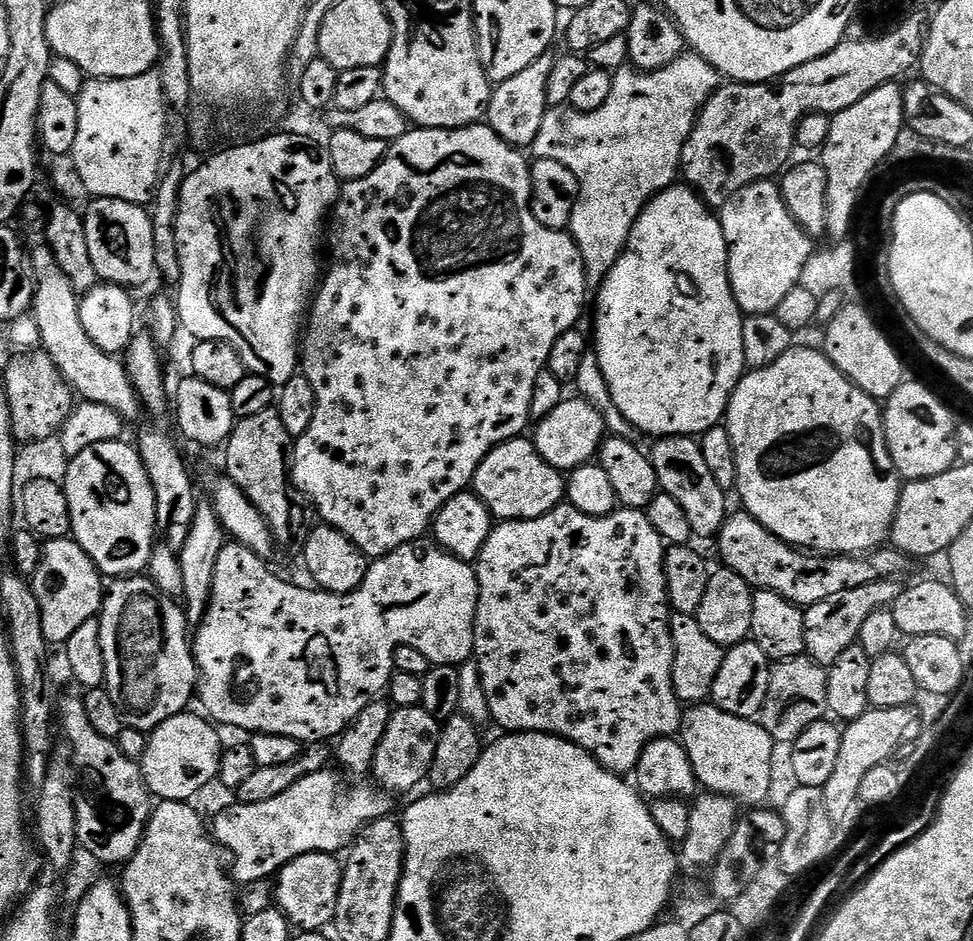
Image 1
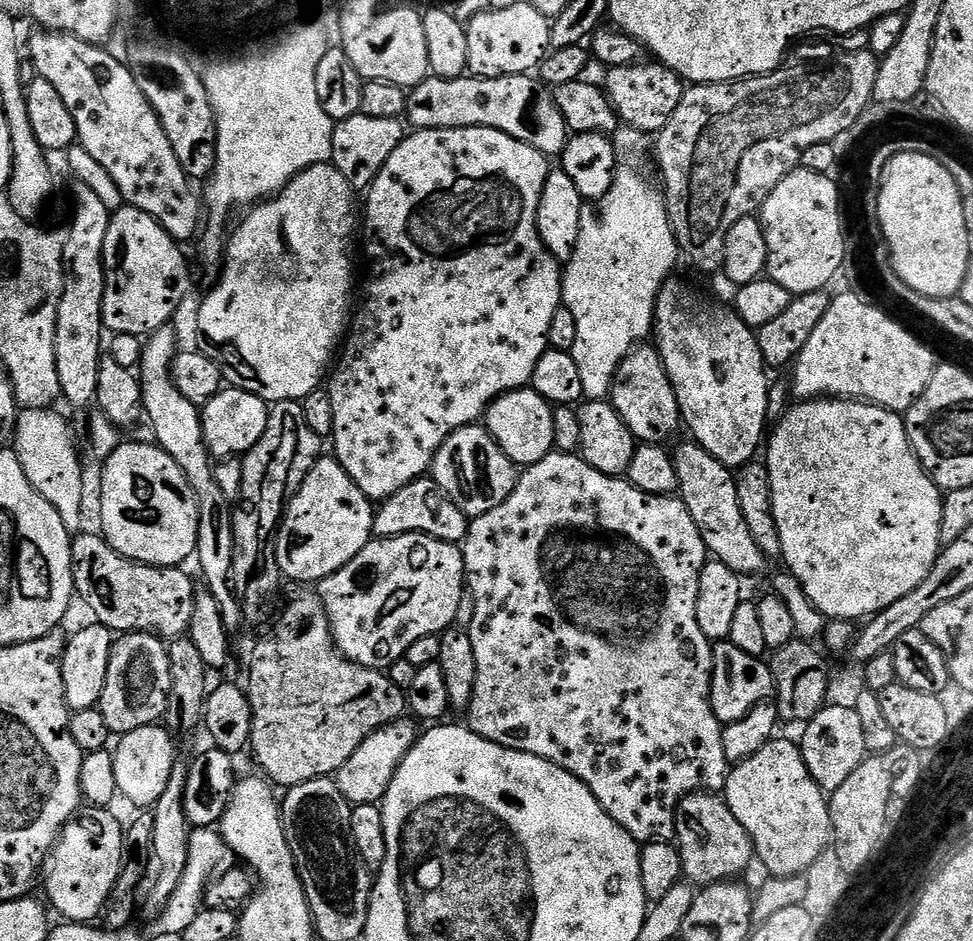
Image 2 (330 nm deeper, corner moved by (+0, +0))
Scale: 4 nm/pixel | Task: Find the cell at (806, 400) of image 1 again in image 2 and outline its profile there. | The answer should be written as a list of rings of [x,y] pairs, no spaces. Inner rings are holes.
[[[813,398],[796,402],[788,408],[780,420],[775,421],[766,440],[766,452],[767,448],[766,465],[772,491],[772,508],[778,534],[781,535],[783,561],[788,562],[787,569],[796,576],[798,582],[805,588],[810,602],[824,617],[829,621],[864,622],[892,604],[897,604],[902,598],[909,596],[915,588],[922,586],[922,582],[931,574],[932,567],[936,565],[942,551],[940,527],[943,522],[945,497],[928,471],[920,465],[920,460],[916,457],[908,437],[908,425],[901,413],[851,398]]]

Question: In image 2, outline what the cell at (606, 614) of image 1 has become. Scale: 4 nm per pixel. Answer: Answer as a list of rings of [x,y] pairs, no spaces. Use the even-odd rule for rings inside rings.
[[[553,452],[546,458],[538,462],[527,465],[519,473],[514,490],[502,506],[490,510],[486,514],[475,517],[469,523],[468,537],[462,541],[462,551],[464,553],[464,575],[466,577],[467,587],[470,589],[470,604],[472,600],[472,625],[467,629],[470,638],[474,642],[474,656],[478,658],[478,678],[476,679],[476,696],[472,699],[472,705],[466,710],[467,727],[473,732],[477,732],[482,738],[494,742],[498,746],[506,746],[510,750],[518,750],[526,754],[534,754],[538,758],[546,758],[550,762],[557,764],[562,770],[574,774],[587,786],[598,798],[598,802],[622,826],[636,839],[636,843],[643,846],[657,842],[672,842],[676,840],[676,828],[678,825],[678,809],[681,800],[687,800],[693,794],[716,794],[719,793],[728,784],[728,774],[730,765],[726,758],[726,750],[723,746],[724,728],[720,719],[714,714],[712,709],[712,650],[713,641],[702,634],[702,626],[698,624],[698,588],[700,586],[700,575],[704,570],[704,565],[709,563],[710,553],[690,510],[684,504],[683,500],[676,496],[655,496],[646,494],[642,490],[635,488],[626,478],[619,476],[607,476],[594,466],[590,466],[584,461],[583,456],[570,452]]]

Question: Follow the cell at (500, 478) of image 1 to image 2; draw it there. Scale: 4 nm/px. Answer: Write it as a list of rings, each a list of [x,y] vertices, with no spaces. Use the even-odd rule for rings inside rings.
[[[487,427],[459,428],[441,446],[430,469],[431,479],[460,507],[469,518],[475,518],[502,506],[514,490],[518,479],[517,465],[498,446]]]

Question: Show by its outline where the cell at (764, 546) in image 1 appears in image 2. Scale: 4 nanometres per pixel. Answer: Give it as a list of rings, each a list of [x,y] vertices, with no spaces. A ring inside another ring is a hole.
[[[677,443],[677,448],[672,452],[672,461],[680,479],[678,496],[690,510],[709,553],[719,563],[730,566],[730,570],[740,573],[741,577],[748,578],[755,572],[762,571],[766,557],[754,542],[746,518],[743,517],[739,506],[737,477],[733,469],[718,462],[718,458],[714,458],[714,454],[707,452],[701,444],[687,443]]]

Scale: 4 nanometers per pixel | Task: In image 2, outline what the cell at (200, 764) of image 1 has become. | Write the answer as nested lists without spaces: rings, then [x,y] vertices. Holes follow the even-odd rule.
[[[154,723],[124,732],[120,745],[114,748],[114,770],[120,787],[119,795],[125,796],[130,803],[137,804],[140,810],[151,809],[160,801],[178,762],[176,744],[172,741],[171,734],[160,727],[164,726]]]

